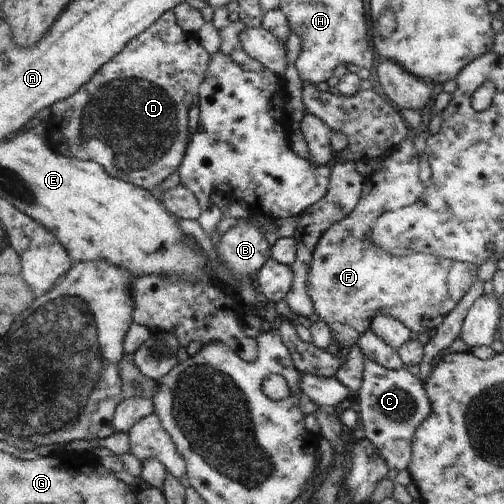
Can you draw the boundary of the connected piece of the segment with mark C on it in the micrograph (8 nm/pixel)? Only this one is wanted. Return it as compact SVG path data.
M365 358L364 371L363 384L356 394L355 406L360 413L365 438L381 452L389 468L408 470L417 428L433 414L424 381L410 374L406 367L399 370L388 369L371 358Z

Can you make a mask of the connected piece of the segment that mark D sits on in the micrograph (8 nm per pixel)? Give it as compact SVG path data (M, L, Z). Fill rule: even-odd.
M165 12L149 30L146 30L141 36L135 38L119 56L115 56L111 62L107 62L107 64L95 74L95 78L93 78L89 84L85 84L83 88L79 88L79 92L75 92L71 98L55 103L51 107L53 114L43 130L44 137L48 139L51 148L56 149L56 151L59 152L59 154L63 154L63 156L102 164L103 168L105 168L111 176L156 193L157 186L159 186L161 182L167 180L169 176L173 176L175 172L179 172L181 162L183 162L183 158L185 158L185 150L187 150L189 146L187 140L189 140L189 136L191 136L191 134L187 132L187 130L189 130L189 110L191 110L191 106L189 106L191 102L189 102L189 100L195 100L195 98L197 98L195 94L200 94L200 89L209 71L211 60L211 55L201 46L198 38L185 32L185 30L177 24L175 12Z

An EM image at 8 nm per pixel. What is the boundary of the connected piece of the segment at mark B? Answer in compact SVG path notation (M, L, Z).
M247 217L239 219L235 226L226 231L218 245L219 252L227 266L241 276L254 276L272 258L272 246L265 240L259 226L253 224L251 220L248 222Z

